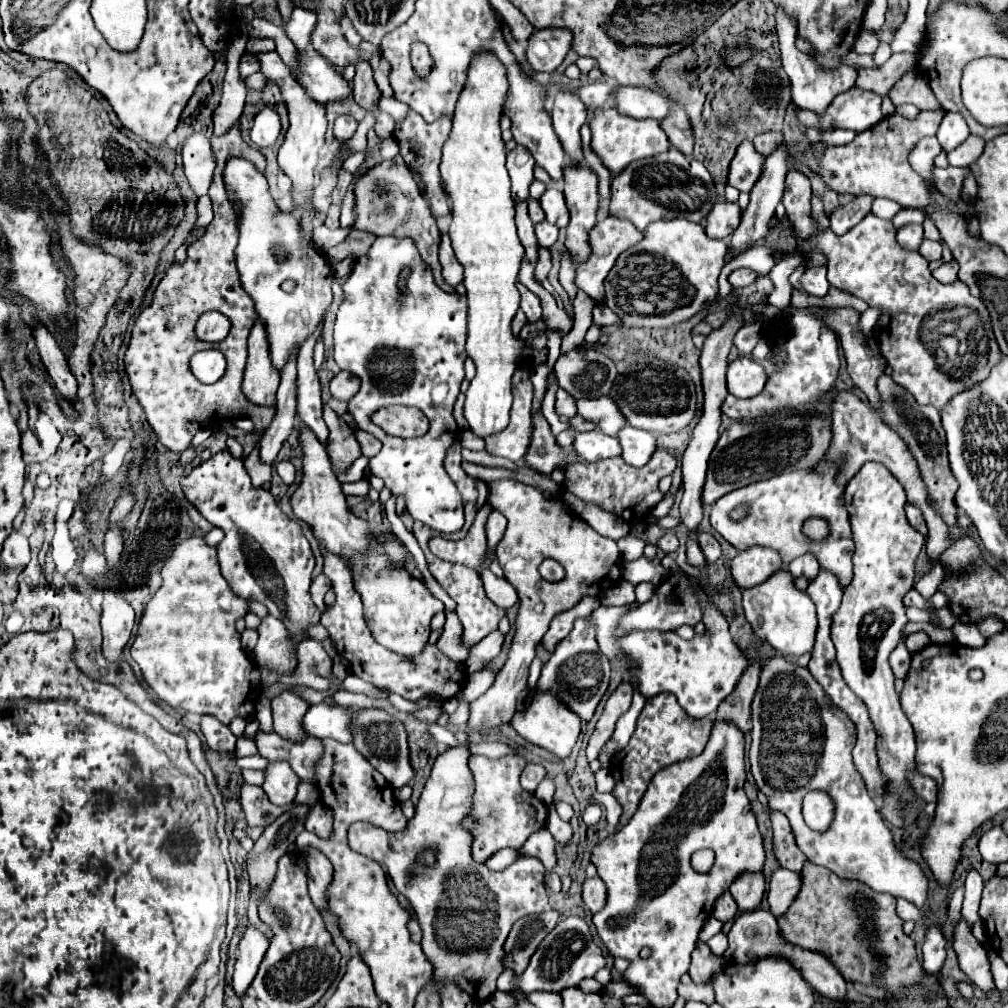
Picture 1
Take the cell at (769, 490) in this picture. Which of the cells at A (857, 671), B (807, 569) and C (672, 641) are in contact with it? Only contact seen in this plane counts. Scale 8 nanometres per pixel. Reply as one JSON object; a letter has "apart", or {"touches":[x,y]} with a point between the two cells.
{"A":{"touches":[851,536]},"B":{"touches":[804,553]},"C":"apart"}

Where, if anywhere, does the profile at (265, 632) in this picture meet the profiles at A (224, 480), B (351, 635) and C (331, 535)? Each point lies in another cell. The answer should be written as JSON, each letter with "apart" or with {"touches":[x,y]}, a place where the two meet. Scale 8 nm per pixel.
{"A":{"touches":[285,629]},"B":"apart","C":"apart"}

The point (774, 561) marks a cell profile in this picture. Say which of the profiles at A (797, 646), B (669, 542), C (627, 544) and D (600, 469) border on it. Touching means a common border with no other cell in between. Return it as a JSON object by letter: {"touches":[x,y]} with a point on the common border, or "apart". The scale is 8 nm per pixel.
{"A":{"touches":[763,580]},"B":"apart","C":"apart","D":"apart"}

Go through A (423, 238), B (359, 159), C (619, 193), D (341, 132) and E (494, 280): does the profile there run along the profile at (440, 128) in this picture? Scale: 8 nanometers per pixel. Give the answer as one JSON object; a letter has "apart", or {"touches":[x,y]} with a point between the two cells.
{"A":{"touches":[407,166]},"B":"apart","C":"apart","D":"apart","E":{"touches":[439,170]}}

